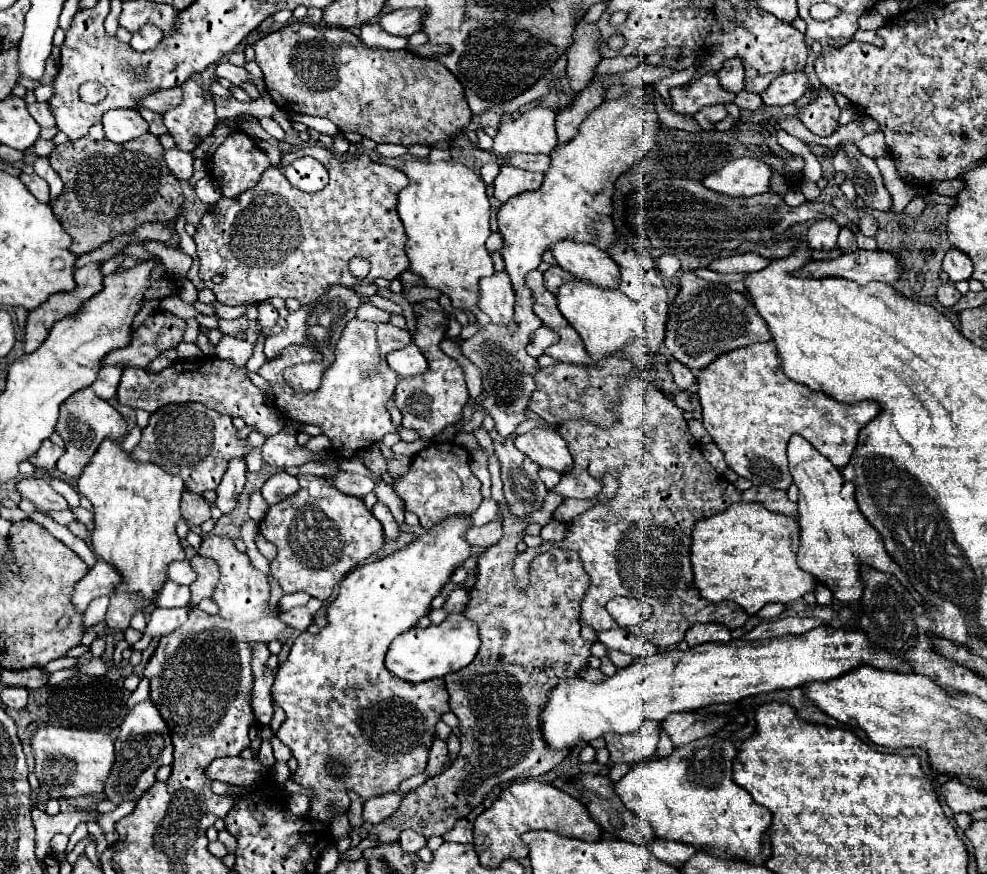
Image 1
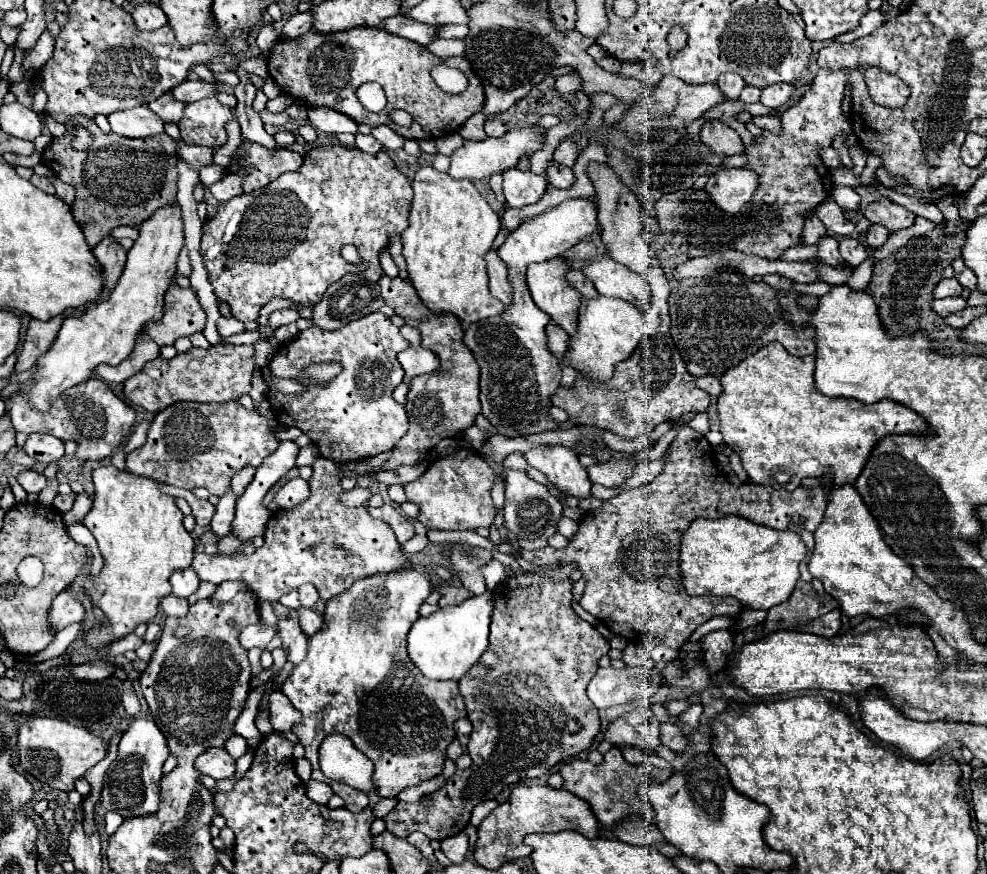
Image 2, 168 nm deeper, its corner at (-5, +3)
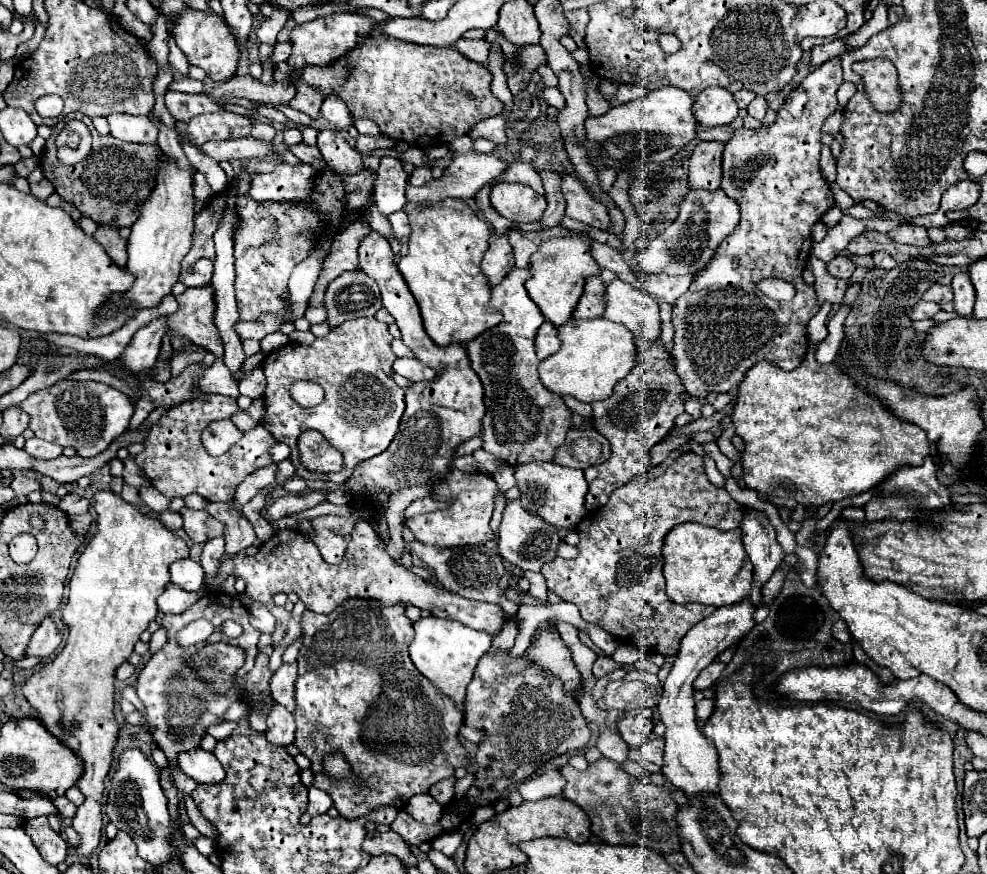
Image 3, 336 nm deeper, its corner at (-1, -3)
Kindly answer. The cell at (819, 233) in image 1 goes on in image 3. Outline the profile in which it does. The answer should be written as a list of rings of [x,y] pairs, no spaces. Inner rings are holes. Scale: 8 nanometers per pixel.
[[[810,258],[808,268],[810,268],[812,274],[816,276],[814,290],[816,290],[816,302],[818,302],[818,306],[822,306],[824,302],[840,304],[842,298],[844,298],[844,292],[846,292],[846,288],[848,288],[848,282],[846,282],[846,280],[832,278],[832,276],[826,272],[826,262],[822,262],[820,258]]]

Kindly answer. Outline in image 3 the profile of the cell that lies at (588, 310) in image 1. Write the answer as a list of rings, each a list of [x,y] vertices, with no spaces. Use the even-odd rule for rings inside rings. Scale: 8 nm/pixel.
[[[572,318],[568,324],[558,328],[558,338],[562,342],[560,350],[542,360],[538,366],[540,380],[550,392],[562,398],[572,396],[588,404],[610,398],[616,382],[620,382],[634,368],[640,356],[640,350],[632,334],[628,334],[624,326],[608,322],[606,318],[594,320]]]

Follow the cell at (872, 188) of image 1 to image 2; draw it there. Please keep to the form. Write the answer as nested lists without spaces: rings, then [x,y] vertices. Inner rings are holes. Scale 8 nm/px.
[[[882,198],[882,200],[878,200],[878,202],[868,204],[862,214],[864,214],[870,222],[886,226],[890,232],[908,228],[908,226],[914,222],[914,214],[912,214],[912,212],[908,212],[906,208],[890,202],[888,198]]]

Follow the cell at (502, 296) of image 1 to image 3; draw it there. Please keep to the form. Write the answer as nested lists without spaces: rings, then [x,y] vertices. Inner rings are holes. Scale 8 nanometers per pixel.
[[[490,230],[488,250],[482,258],[482,272],[488,276],[490,286],[500,284],[512,268],[514,268],[514,258],[512,258],[512,246],[508,242],[508,234]]]

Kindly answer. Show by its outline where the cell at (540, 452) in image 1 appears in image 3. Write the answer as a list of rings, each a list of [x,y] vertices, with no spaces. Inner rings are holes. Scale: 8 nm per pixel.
[[[530,462],[516,466],[514,470],[516,488],[520,490],[520,504],[534,516],[540,516],[544,522],[556,528],[574,528],[584,518],[584,496],[588,492],[588,482],[584,480],[582,470],[564,468],[550,462]]]

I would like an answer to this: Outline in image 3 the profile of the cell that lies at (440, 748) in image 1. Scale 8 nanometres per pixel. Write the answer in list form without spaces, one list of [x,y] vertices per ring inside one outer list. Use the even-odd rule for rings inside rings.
[[[448,778],[444,782],[438,782],[436,786],[432,786],[432,790],[428,790],[428,794],[442,806],[448,806],[454,800],[454,778]]]

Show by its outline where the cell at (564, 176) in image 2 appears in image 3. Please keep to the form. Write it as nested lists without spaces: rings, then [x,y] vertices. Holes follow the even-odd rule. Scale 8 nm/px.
[[[564,176],[562,180],[562,194],[566,198],[566,216],[574,218],[586,226],[608,230],[610,216],[604,204],[596,202],[576,178]]]

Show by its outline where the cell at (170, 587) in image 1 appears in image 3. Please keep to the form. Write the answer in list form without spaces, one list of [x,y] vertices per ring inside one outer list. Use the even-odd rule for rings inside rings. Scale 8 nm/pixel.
[[[190,558],[176,560],[170,566],[170,574],[172,574],[172,582],[188,592],[198,592],[200,588],[204,588],[202,566]]]

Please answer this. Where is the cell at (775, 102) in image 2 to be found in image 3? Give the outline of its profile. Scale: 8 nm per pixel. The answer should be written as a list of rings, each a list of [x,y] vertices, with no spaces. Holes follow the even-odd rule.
[[[756,96],[756,98],[754,98],[754,102],[746,108],[746,112],[748,112],[752,118],[756,118],[758,122],[762,122],[762,118],[764,118],[766,110],[768,110],[768,102],[766,102],[762,96]]]

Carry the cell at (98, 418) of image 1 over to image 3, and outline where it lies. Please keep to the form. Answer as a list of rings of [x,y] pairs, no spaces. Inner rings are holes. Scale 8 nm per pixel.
[[[64,380],[48,390],[28,396],[20,408],[30,414],[28,428],[36,438],[56,442],[60,446],[72,446],[84,458],[106,450],[128,428],[134,414],[134,404],[126,394],[90,380]]]

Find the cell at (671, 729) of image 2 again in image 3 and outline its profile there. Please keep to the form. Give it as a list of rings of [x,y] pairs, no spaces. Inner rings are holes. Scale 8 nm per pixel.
[[[656,738],[656,740],[648,740],[644,742],[642,746],[642,754],[648,762],[656,764],[656,766],[662,766],[662,752],[664,752],[664,742],[662,738]]]

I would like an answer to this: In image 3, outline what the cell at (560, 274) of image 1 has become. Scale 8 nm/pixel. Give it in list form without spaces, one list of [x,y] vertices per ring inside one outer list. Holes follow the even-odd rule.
[[[598,276],[588,278],[584,286],[584,294],[572,312],[572,318],[600,318],[606,306],[604,290],[606,290],[606,284]]]

